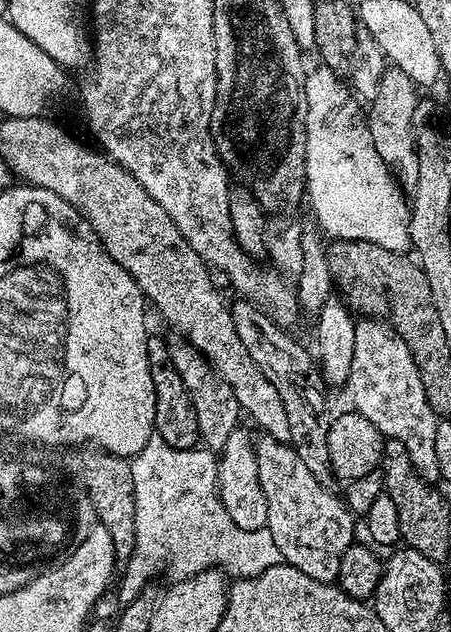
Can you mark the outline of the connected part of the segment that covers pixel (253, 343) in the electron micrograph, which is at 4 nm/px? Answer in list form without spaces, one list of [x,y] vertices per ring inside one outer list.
[[[245,298],[232,301],[231,311],[235,322],[235,334],[247,346],[247,354],[251,354],[251,362],[263,370],[263,378],[275,386],[283,406],[287,406],[287,422],[291,425],[291,438],[288,443],[299,454],[303,466],[315,474],[315,478],[323,485],[334,483],[333,467],[331,466],[331,453],[327,450],[327,434],[331,411],[325,401],[327,383],[322,376],[318,361],[314,353],[304,348],[297,340],[289,337],[290,333],[280,324],[273,321],[273,317],[262,310],[256,303]]]

